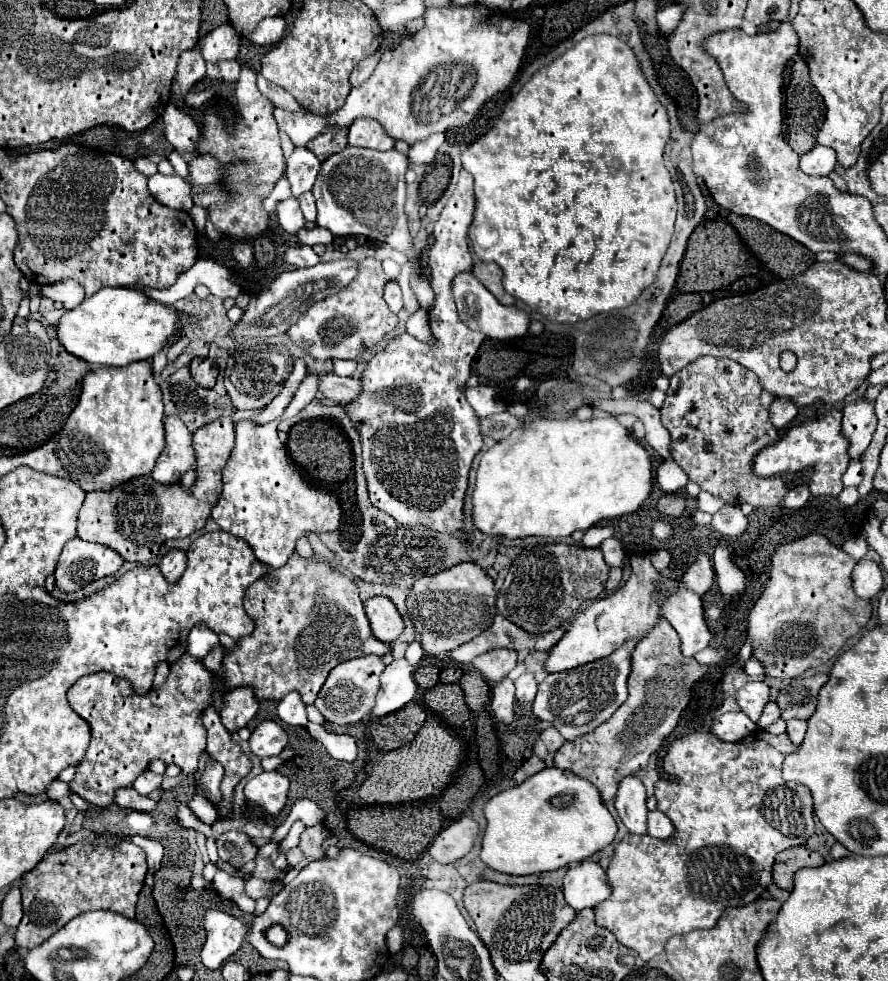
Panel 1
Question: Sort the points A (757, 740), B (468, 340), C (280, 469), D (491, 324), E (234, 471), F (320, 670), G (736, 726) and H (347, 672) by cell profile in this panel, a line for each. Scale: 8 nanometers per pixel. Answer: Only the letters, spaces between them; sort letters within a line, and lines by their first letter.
A
B
C E
D
F
G
H

